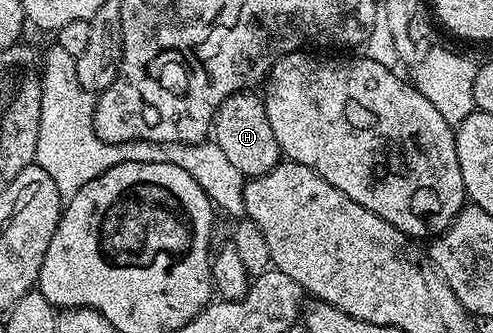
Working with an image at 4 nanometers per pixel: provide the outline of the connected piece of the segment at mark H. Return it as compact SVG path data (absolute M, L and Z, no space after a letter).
M256 92L231 94L220 105L214 123L214 141L218 144L218 148L222 148L222 153L230 159L230 164L234 164L234 168L244 173L245 179L262 176L282 161L274 128L270 128L270 120L266 117L264 99Z

